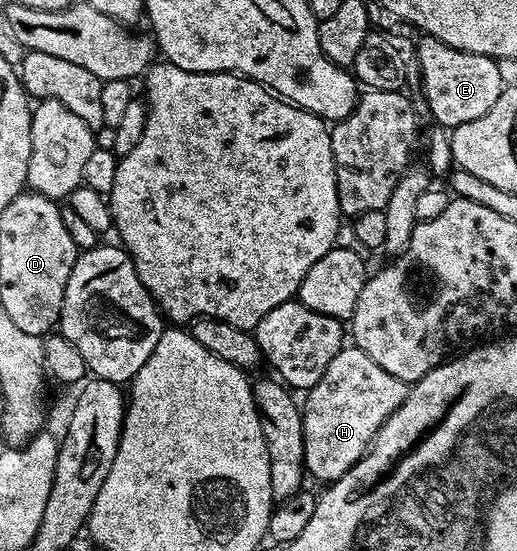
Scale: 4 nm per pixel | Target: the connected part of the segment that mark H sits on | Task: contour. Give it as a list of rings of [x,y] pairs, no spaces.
[[[345,345],[326,365],[326,373],[322,373],[318,385],[307,391],[308,400],[302,403],[305,472],[321,479],[324,485],[343,477],[364,458],[385,421],[402,406],[408,388],[409,384],[386,373],[361,347]]]

